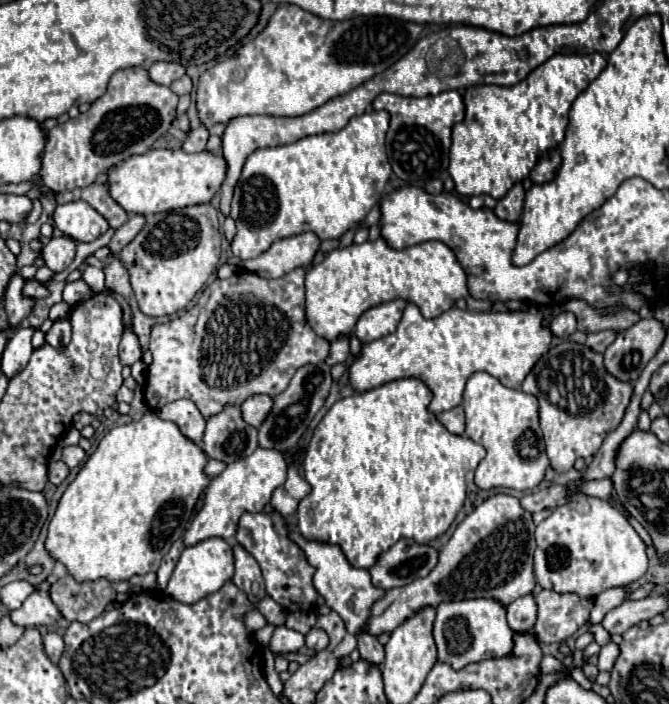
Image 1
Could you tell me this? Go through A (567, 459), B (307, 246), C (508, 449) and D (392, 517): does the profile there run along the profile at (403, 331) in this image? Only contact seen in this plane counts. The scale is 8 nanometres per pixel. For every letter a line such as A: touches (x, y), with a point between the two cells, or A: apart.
A: touches (533, 366)
B: apart
C: touches (489, 374)
D: touches (404, 378)

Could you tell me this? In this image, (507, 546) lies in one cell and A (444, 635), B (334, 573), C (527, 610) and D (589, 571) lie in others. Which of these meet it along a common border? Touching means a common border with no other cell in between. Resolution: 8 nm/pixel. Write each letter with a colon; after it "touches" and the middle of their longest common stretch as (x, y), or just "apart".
A: touches (471, 598)
B: touches (370, 616)
C: touches (517, 598)
D: touches (533, 553)

